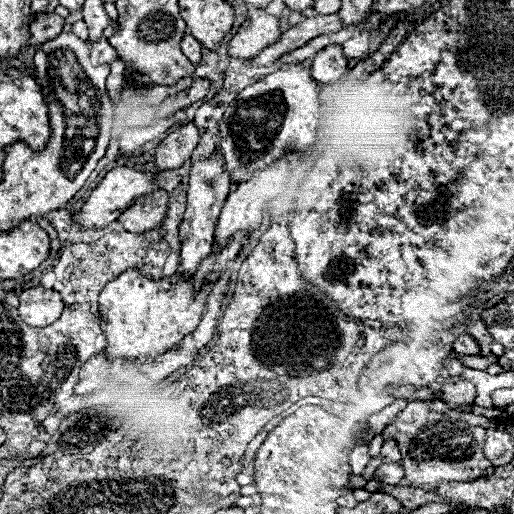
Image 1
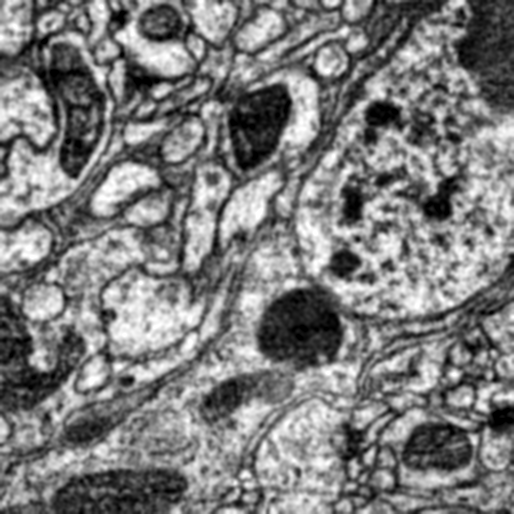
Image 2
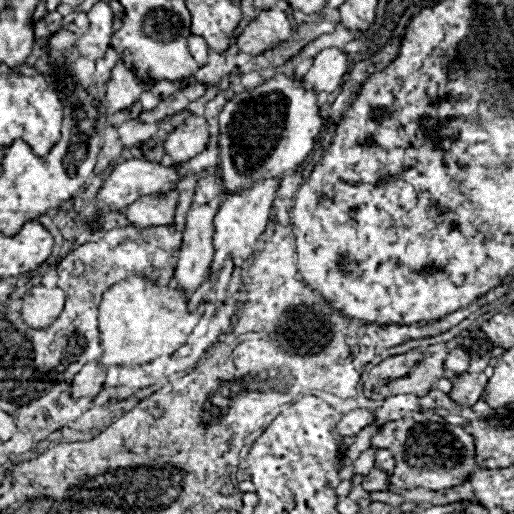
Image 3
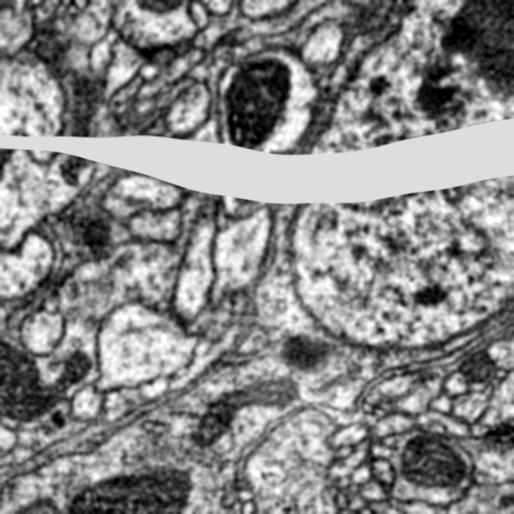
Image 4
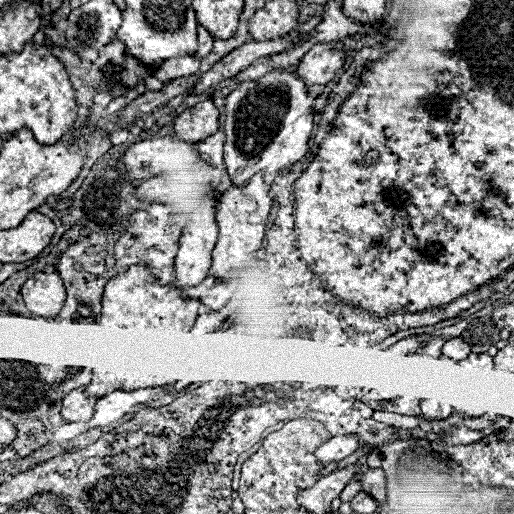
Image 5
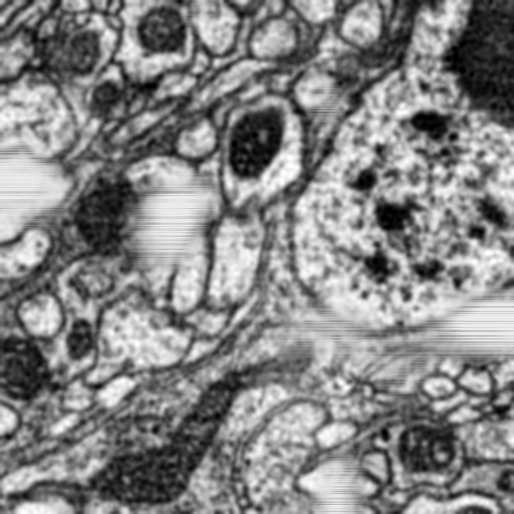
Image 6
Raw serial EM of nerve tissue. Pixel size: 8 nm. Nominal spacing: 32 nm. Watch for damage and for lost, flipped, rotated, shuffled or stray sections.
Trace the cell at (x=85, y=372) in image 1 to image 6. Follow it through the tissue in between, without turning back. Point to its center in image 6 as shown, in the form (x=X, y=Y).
(x=78, y=397)

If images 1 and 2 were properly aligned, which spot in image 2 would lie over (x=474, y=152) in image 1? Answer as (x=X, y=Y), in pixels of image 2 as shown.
(x=477, y=146)

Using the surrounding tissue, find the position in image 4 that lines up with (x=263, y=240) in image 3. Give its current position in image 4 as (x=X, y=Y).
(x=263, y=263)

